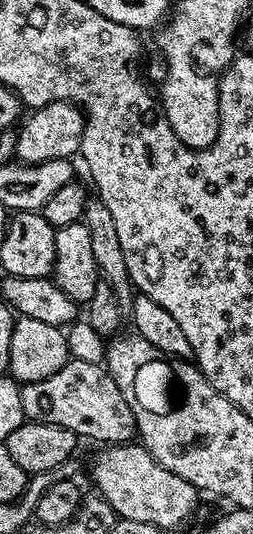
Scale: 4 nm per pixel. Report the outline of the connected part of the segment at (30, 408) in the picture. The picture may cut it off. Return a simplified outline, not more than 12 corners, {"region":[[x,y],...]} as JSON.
{"region":[[69,359],[21,388],[28,421],[107,445],[132,440],[132,402],[102,364]]}

